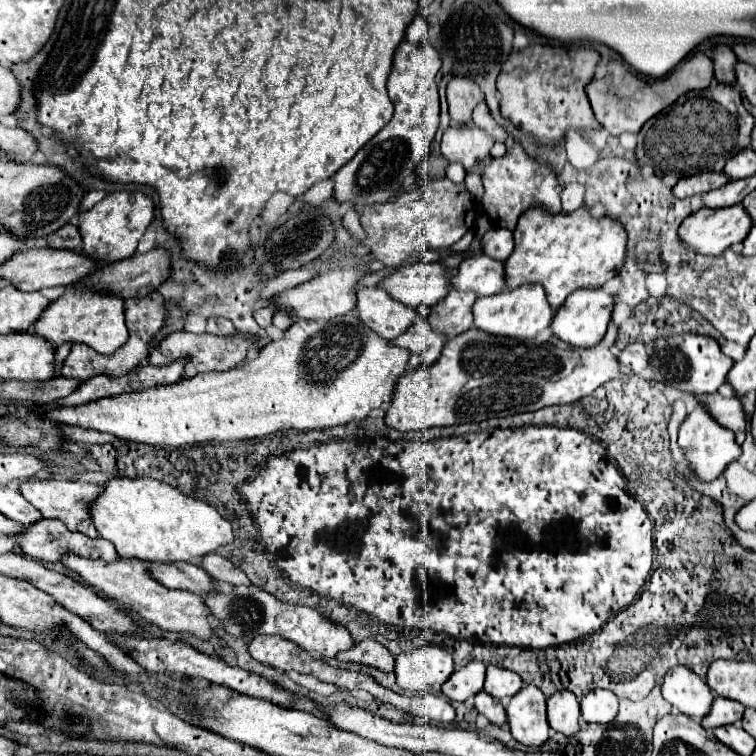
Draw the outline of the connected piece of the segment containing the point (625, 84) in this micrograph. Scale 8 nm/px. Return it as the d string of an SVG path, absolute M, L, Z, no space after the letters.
M701 52L685 58L665 78L647 80L637 72L633 74L629 68L625 68L625 64L619 64L619 62L609 62L607 68L609 68L609 78L603 78L603 82L591 82L585 92L591 102L595 118L613 136L619 136L623 132L639 132L649 118L659 114L663 108L671 106L681 94L687 94L691 90L705 90L711 86L711 80L713 80L713 62Z

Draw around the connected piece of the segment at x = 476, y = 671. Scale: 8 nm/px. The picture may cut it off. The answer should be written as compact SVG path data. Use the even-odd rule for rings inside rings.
M469 662L465 668L453 672L453 678L449 678L449 682L441 686L441 690L449 700L465 702L483 690L483 680L485 680L485 664Z

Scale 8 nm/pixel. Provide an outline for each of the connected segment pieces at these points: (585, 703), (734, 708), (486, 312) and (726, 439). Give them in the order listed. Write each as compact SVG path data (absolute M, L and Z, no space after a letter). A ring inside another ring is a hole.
M593 690L581 700L581 718L589 724L609 724L617 716L617 696L609 690Z
M717 696L713 702L713 708L711 708L711 714L701 720L701 726L709 730L709 728L717 728L717 726L735 724L743 718L743 712L745 712L745 706L741 706L739 702Z
M525 284L515 290L503 290L495 296L485 296L477 298L473 304L473 326L477 330L483 330L493 336L503 336L503 338L521 338L521 340L533 340L541 330L545 330L555 312L549 306L545 298L545 290L541 284Z
M699 404L695 410L685 418L679 430L679 446L685 450L685 458L701 482L711 482L713 478L721 476L725 468L735 462L741 456L741 446L737 446L733 432L729 432L723 426L717 426L717 422L711 418L711 414Z

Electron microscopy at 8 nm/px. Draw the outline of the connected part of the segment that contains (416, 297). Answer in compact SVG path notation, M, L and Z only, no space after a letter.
M415 262L385 276L377 286L389 292L391 298L397 298L397 302L417 308L433 306L443 300L451 290L451 280L445 266Z

